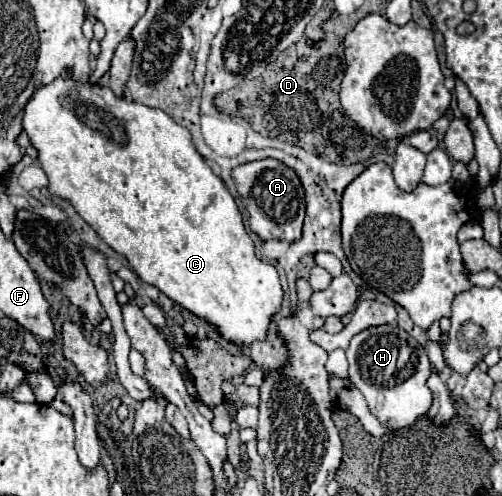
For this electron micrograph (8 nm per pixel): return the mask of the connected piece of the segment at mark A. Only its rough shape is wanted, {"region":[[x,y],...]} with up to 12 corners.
{"region":[[274,158],[232,170],[262,240],[302,234],[304,190]]}

